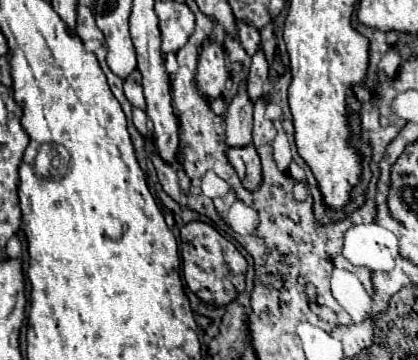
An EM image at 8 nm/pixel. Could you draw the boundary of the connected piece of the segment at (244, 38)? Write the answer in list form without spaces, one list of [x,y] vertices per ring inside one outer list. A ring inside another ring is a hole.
[[[237,21],[237,29],[239,29],[239,41],[249,57],[253,57],[257,51],[261,51],[261,35],[257,29],[253,29],[251,25],[245,25],[241,21]]]

